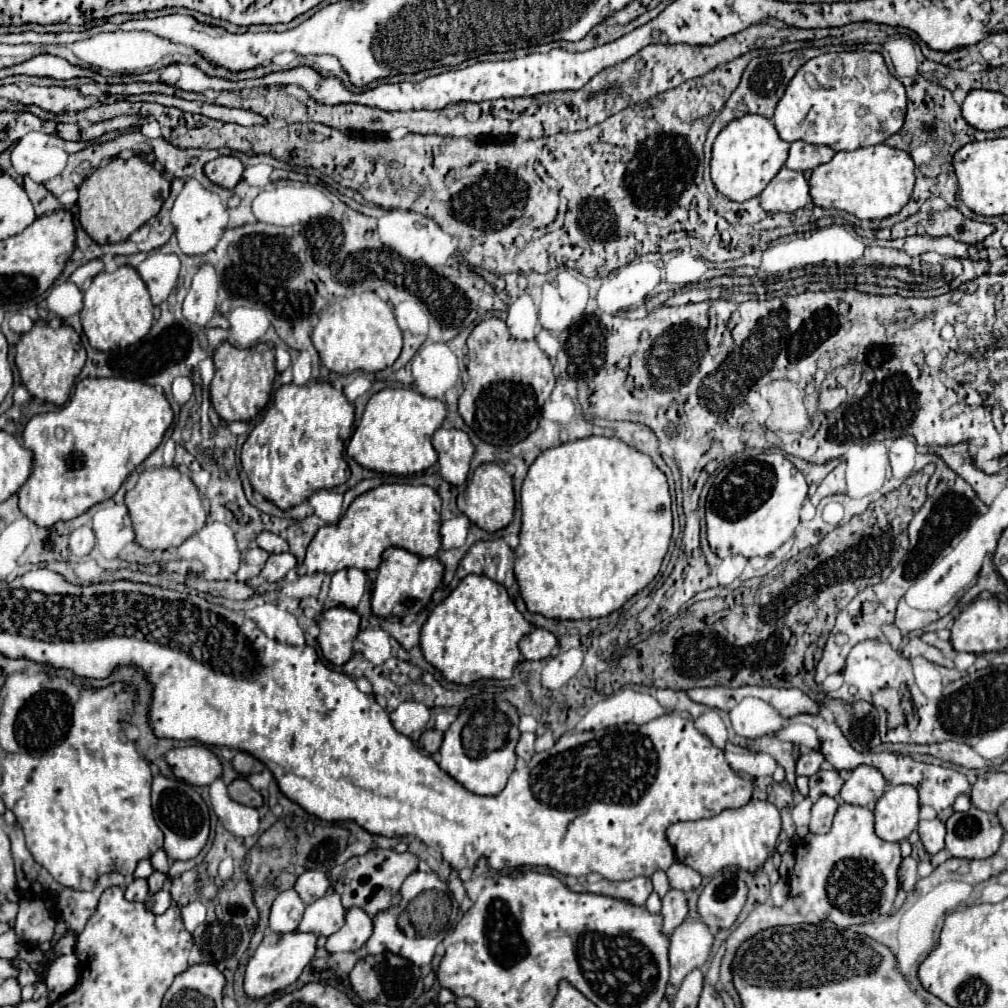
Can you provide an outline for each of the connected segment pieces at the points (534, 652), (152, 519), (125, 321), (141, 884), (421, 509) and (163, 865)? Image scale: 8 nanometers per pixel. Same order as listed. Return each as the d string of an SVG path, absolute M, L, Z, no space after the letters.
M534 629L526 637L522 637L522 641L518 645L520 645L524 659L538 661L538 659L550 657L552 649L558 645L558 639L556 639L556 635L552 635L546 629Z
M176 467L146 469L140 473L136 487L126 493L126 507L136 533L136 543L148 551L178 547L206 523L206 513L202 509L196 485Z
M118 267L114 273L102 271L92 279L92 285L84 291L84 309L80 311L80 319L88 343L98 351L110 351L138 343L138 339L150 331L154 305L138 271L134 267Z
M134 879L128 887L126 887L126 895L128 901L146 901L148 899L148 883L146 879Z
M400 483L380 485L356 497L338 523L326 525L314 535L306 549L306 571L334 573L346 567L370 571L380 565L382 551L388 547L400 547L418 557L434 557L440 549L440 509L442 501L432 487Z
M158 849L152 857L150 857L150 863L154 867L154 871L162 871L162 873L168 873L168 857L164 853L164 849Z

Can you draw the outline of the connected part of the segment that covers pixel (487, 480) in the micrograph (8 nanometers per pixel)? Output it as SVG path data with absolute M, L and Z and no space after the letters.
M486 463L480 465L470 483L466 485L464 495L457 497L457 507L460 513L464 513L470 523L478 525L480 529L488 531L488 533L496 533L500 529L504 529L514 515L514 487L512 487L512 477L504 471L504 467L496 465L496 463Z

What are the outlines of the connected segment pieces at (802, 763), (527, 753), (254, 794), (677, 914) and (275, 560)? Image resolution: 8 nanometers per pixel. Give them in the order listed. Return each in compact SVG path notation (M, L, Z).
M810 751L806 755L800 755L800 759L796 761L796 775L814 775L822 763L824 755L820 751Z
M522 733L520 741L516 745L516 755L524 761L530 761L534 755L534 741L536 741L534 733Z
M236 779L228 785L228 793L236 803L242 803L246 807L260 809L262 807L262 795L246 781L246 779Z
M670 889L666 893L666 897L662 899L662 917L664 917L664 925L662 925L662 933L664 935L672 935L672 931L686 919L688 915L688 903L686 903L686 895L678 889Z
M272 553L264 565L264 569L260 571L260 575L266 581L280 581L288 571L292 571L296 567L296 559L292 553Z

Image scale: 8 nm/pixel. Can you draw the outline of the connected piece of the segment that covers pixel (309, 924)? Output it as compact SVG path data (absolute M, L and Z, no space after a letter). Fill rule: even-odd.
M330 889L322 899L316 899L306 907L296 931L328 937L344 925L344 913L346 909L340 903L340 895L334 889Z

